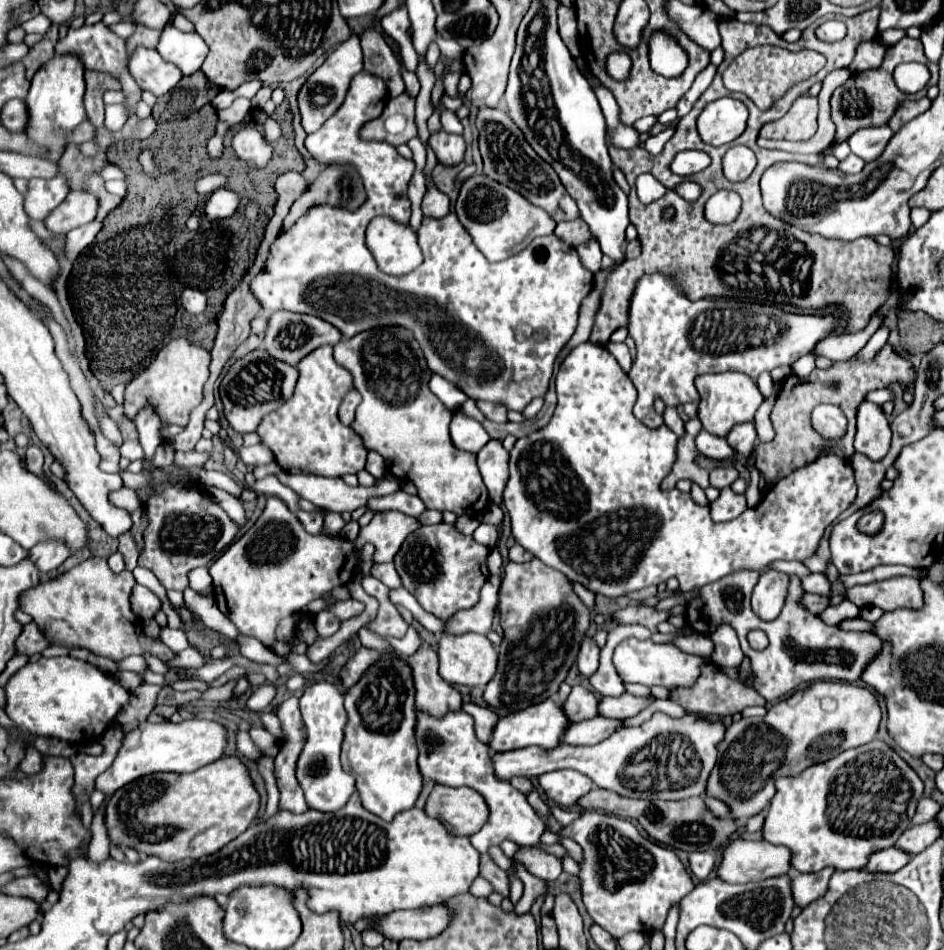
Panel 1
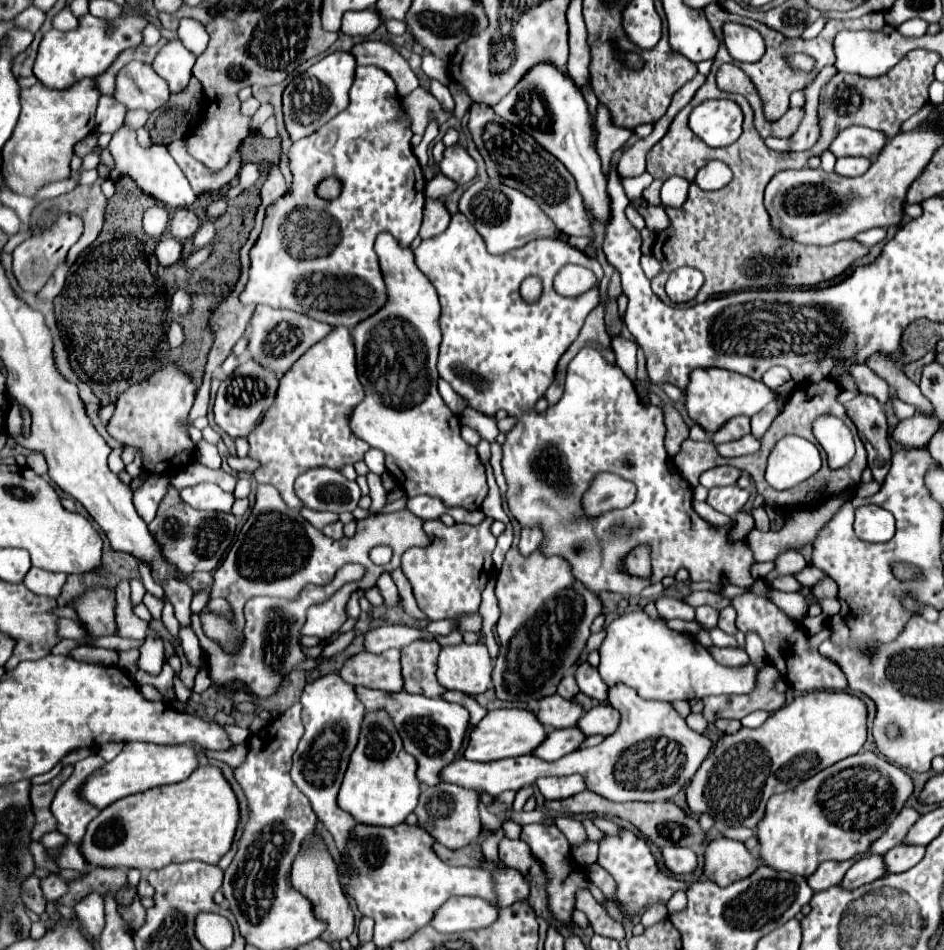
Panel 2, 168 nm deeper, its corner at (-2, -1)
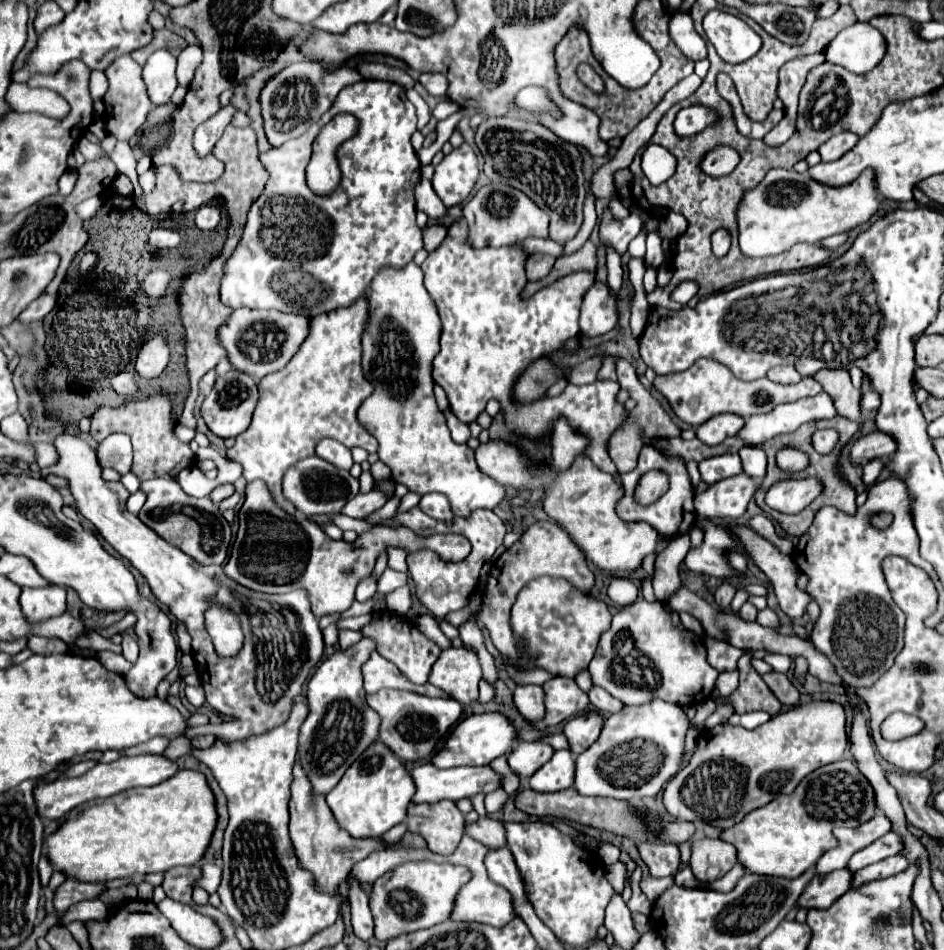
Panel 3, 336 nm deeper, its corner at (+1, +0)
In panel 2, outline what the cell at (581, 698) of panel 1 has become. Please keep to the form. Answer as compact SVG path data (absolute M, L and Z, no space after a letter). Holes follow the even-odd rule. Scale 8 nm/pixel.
M550 695L540 699L538 719L552 729L576 727L578 719L584 715L584 707L578 701L568 701L560 695Z

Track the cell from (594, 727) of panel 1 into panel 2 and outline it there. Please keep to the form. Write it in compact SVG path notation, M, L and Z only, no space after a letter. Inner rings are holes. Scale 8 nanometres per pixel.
M568 727L568 729L554 729L546 737L546 741L534 751L536 757L556 761L572 751L576 751L582 743L586 741L586 735L578 727Z

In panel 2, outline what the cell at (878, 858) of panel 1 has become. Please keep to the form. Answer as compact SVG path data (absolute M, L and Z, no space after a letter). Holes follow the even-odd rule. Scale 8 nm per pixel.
M864 855L846 871L840 885L846 889L854 889L854 887L872 883L872 881L884 877L886 873L888 873L888 869L884 869L884 855Z

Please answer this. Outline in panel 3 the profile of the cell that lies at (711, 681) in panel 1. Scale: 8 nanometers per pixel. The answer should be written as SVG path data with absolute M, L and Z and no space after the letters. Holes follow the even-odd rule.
M747 654L739 658L739 688L729 698L721 698L715 702L717 704L733 702L737 714L745 714L751 710L765 710L771 716L777 716L781 712L781 702L773 696L763 678L753 670L751 656Z

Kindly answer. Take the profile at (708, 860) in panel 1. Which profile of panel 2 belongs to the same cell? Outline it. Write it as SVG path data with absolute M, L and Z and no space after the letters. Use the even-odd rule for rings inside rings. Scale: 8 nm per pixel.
M664 847L662 849L664 855L664 863L668 869L672 869L674 873L694 873L698 867L698 857L692 849L686 847Z

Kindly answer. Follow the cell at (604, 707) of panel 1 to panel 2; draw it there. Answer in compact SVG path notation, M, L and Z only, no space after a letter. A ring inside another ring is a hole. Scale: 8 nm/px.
M608 703L596 705L578 721L578 727L584 731L584 735L596 735L596 733L610 735L612 731L616 731L618 725L620 725L620 713Z

